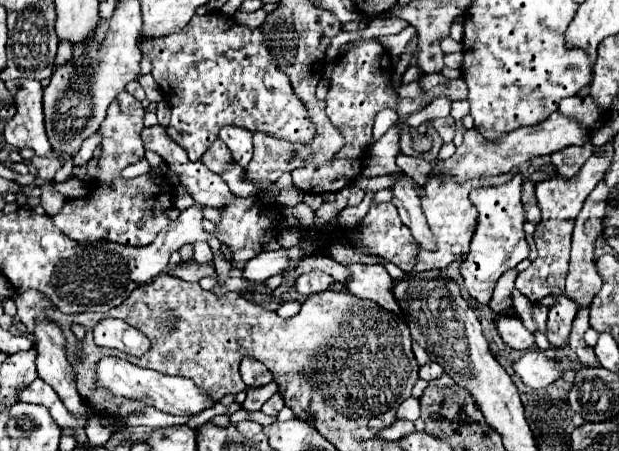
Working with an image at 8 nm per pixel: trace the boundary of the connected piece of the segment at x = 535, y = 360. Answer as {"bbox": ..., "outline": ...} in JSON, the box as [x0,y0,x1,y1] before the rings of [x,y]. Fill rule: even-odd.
{"bbox":[512,351,570,389],"outline":[[[526,351],[518,361],[512,363],[514,373],[524,385],[532,389],[542,389],[554,383],[566,369],[570,369],[570,359],[550,359],[542,351]]]}

